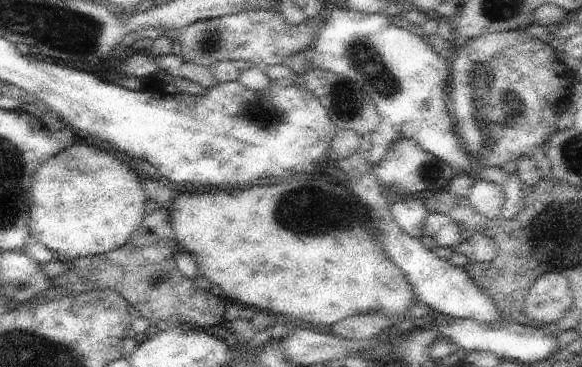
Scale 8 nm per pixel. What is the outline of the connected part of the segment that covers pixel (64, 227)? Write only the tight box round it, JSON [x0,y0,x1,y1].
[30,139,147,261]

